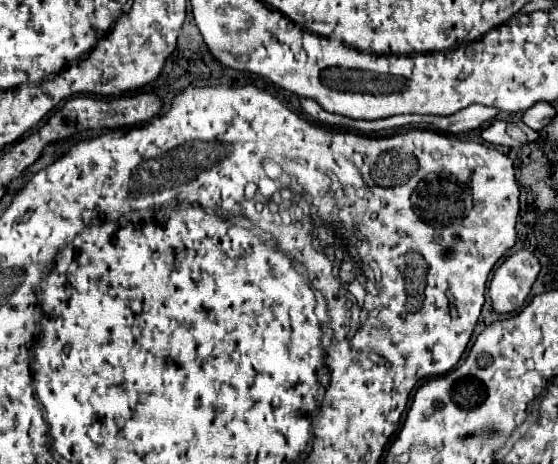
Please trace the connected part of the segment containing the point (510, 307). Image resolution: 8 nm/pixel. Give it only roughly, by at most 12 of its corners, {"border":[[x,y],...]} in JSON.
{"border":[[529,249],[505,257],[489,283],[497,313],[523,307],[541,271]]}

